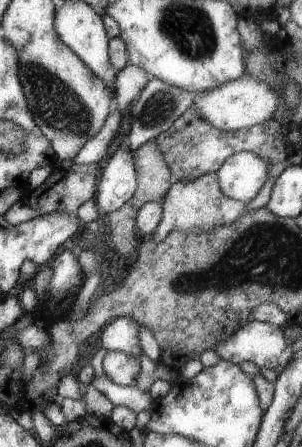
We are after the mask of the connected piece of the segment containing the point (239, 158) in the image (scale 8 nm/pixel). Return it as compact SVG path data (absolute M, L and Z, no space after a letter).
M238 152L216 174L227 197L249 204L269 180L269 163L255 153Z

